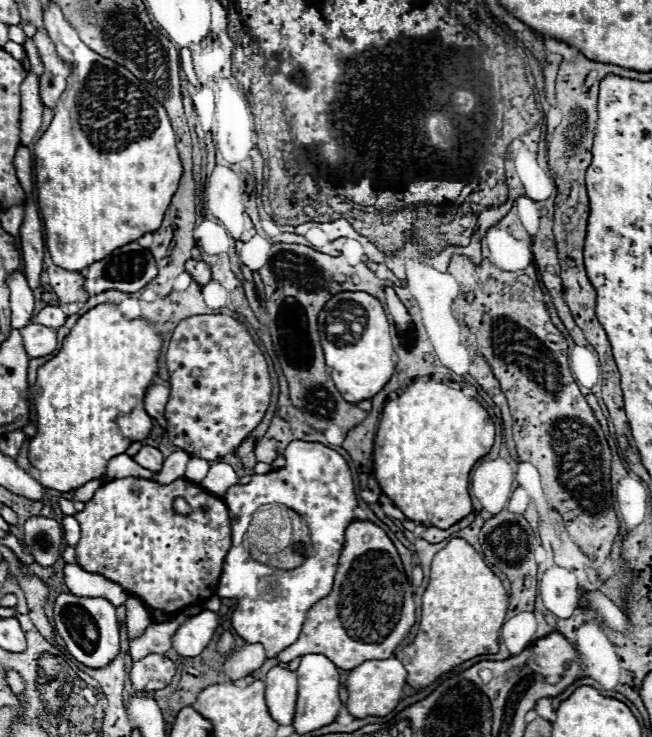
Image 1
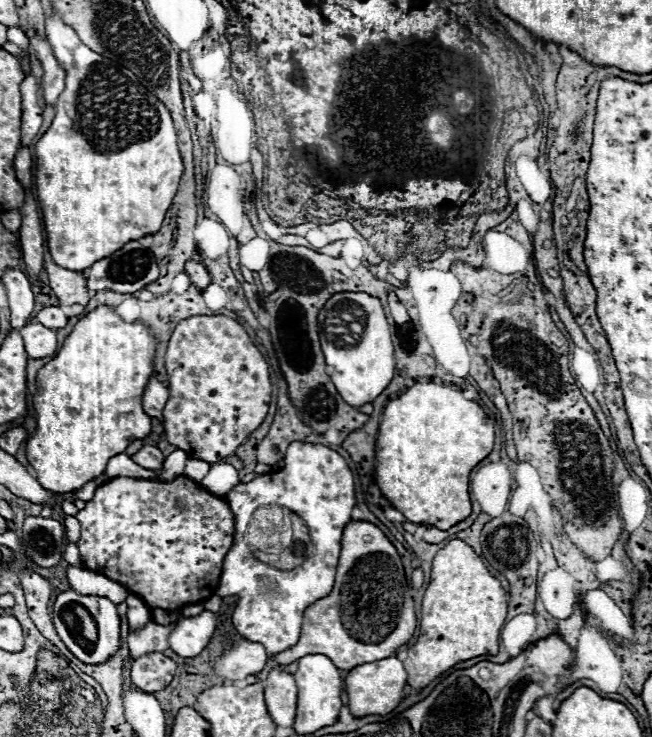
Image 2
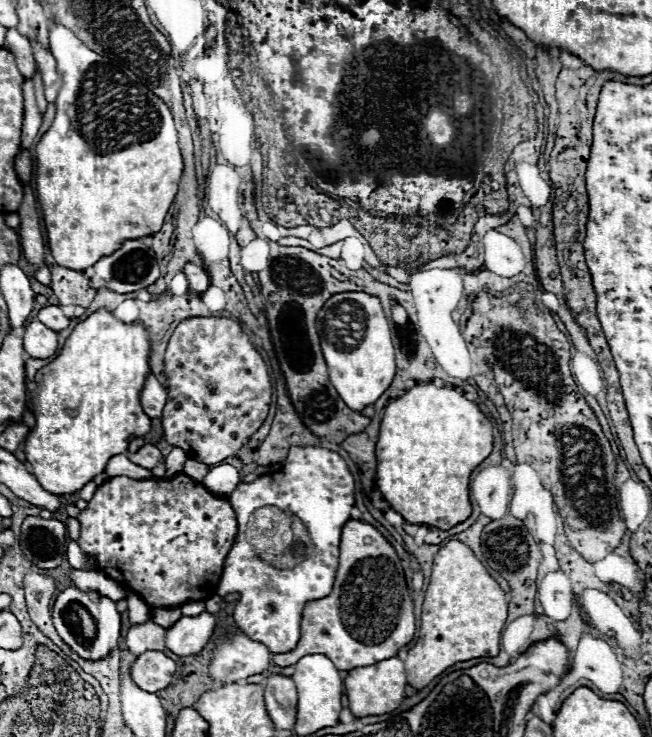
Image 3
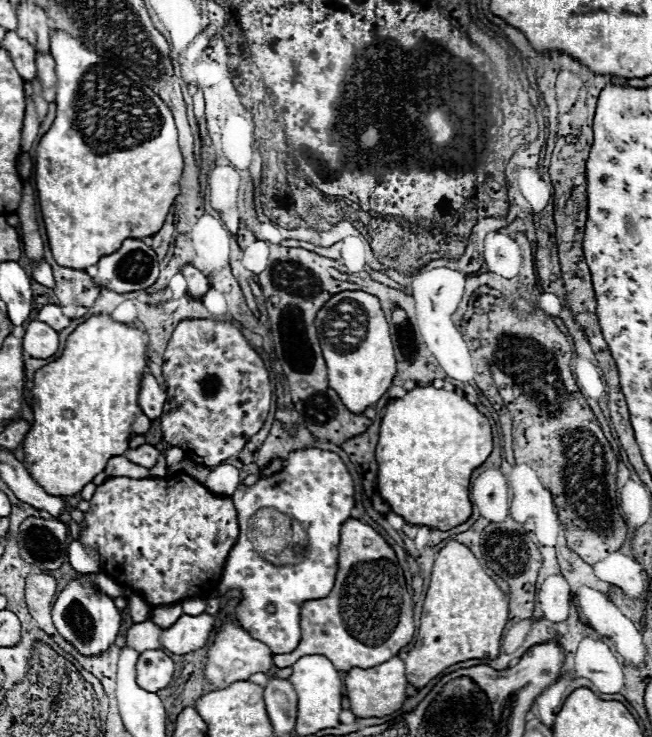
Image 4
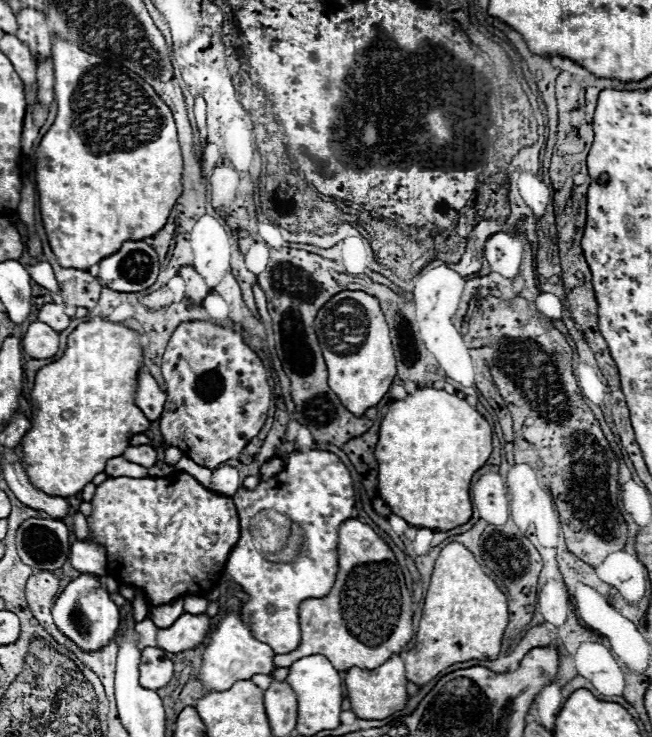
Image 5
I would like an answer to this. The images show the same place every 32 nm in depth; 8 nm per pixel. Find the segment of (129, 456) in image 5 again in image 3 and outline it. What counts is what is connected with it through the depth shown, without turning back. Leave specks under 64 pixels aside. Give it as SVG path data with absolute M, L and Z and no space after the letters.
M144 444L138 452L134 452L134 454L128 454L128 458L134 462L134 464L138 464L138 466L142 466L142 468L148 468L148 470L152 470L152 468L156 468L158 464L160 464L160 460L162 460L162 454L160 454L160 450L156 448L156 446L150 446L150 444Z

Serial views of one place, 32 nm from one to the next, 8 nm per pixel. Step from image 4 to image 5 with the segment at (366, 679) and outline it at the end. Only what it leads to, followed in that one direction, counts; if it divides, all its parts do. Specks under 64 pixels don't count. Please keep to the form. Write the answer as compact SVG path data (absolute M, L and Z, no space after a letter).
M394 654L390 660L386 660L382 666L376 666L372 670L362 668L350 668L346 672L346 690L348 700L352 704L352 712L362 720L382 720L392 716L394 712L402 710L408 694L406 694L406 674L404 674L404 662L398 654Z

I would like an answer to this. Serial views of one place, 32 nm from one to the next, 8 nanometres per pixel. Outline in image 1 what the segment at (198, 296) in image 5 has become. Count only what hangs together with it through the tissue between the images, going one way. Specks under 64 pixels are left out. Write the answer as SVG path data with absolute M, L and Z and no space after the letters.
M188 260L186 262L186 270L192 274L192 278L204 286L210 280L210 266L204 260Z

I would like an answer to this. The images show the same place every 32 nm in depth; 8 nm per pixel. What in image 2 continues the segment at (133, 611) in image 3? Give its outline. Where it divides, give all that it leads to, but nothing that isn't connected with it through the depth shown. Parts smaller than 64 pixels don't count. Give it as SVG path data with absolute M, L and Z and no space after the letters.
M130 594L126 598L126 604L128 604L128 626L130 626L130 632L134 630L140 630L144 628L148 622L152 622L152 612L150 608L134 594Z

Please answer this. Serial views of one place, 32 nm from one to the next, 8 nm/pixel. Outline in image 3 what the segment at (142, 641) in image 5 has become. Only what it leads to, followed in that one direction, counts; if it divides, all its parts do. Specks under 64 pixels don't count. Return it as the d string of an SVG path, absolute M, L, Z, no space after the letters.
M146 622L142 626L134 626L128 630L126 644L134 656L140 656L146 650L166 650L164 636L166 636L166 628L154 622Z

